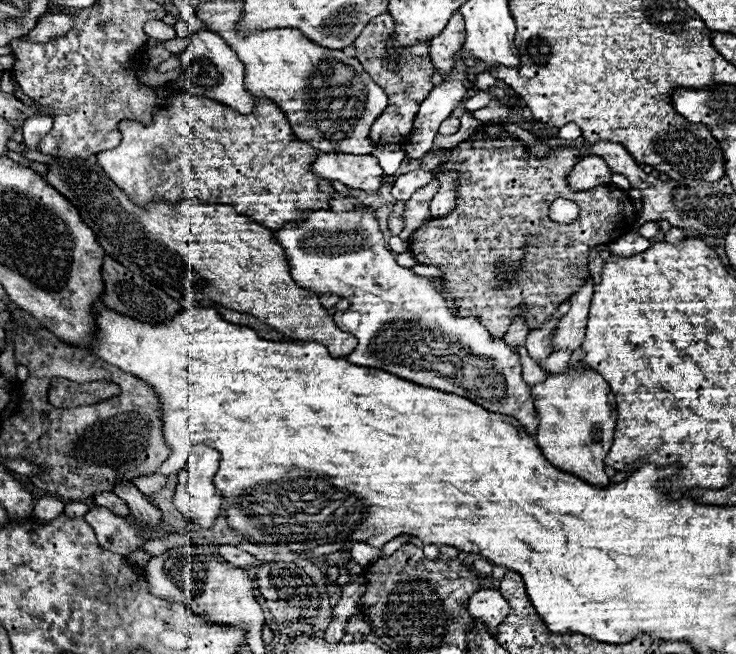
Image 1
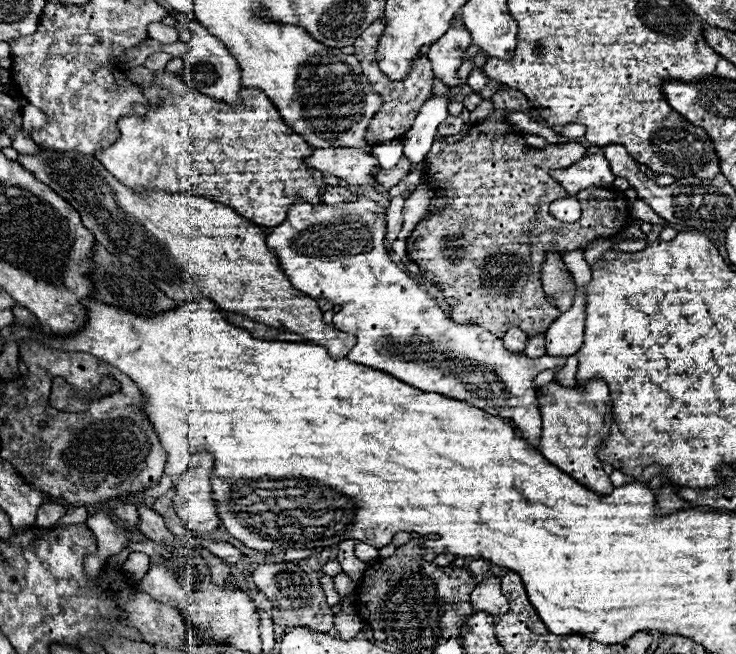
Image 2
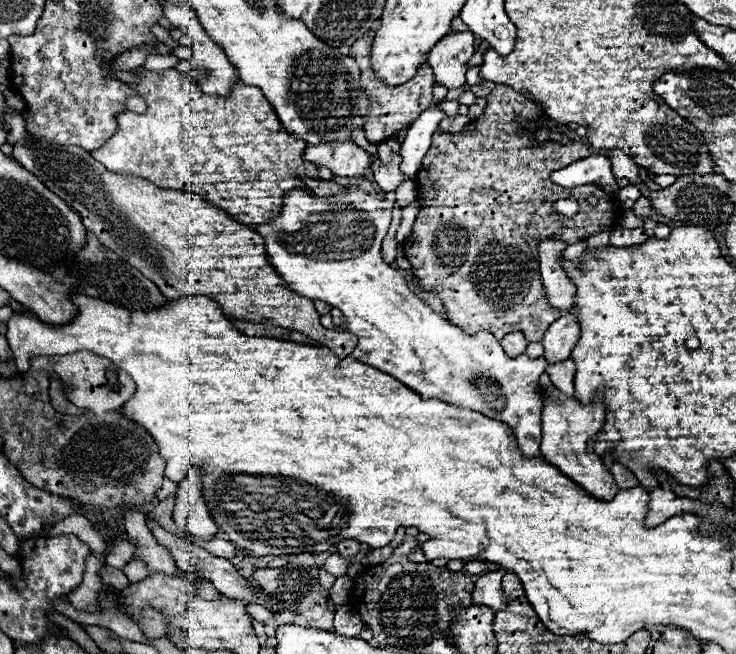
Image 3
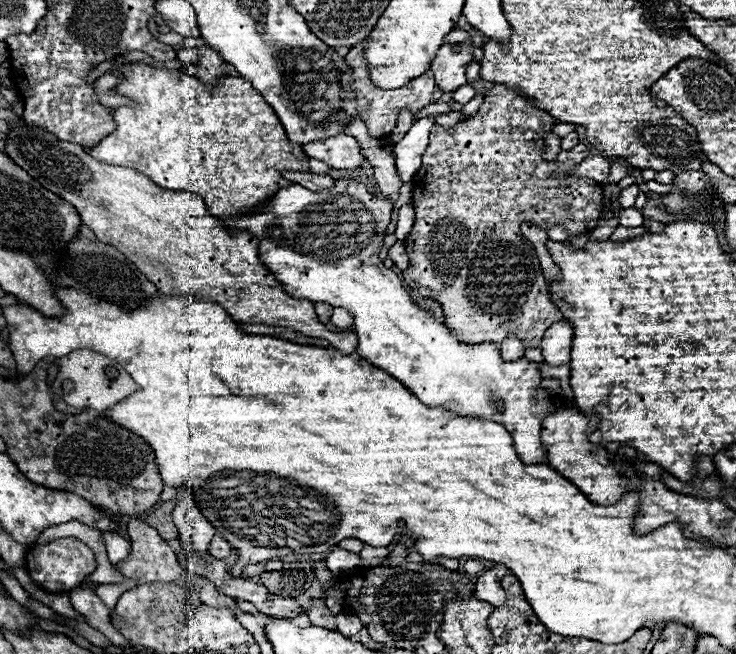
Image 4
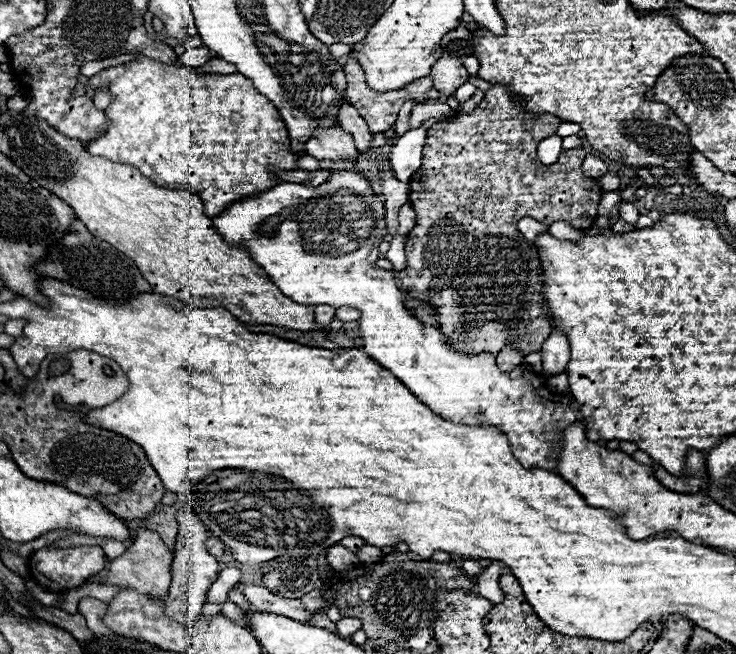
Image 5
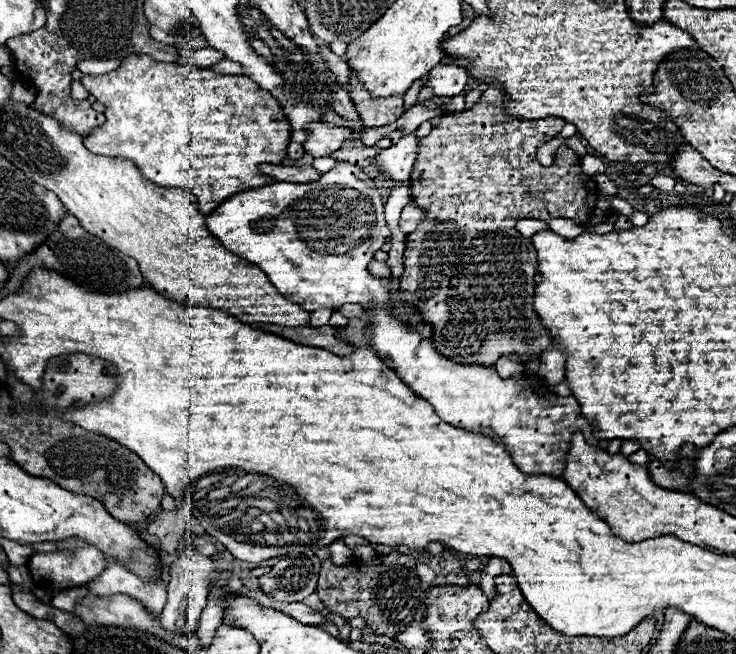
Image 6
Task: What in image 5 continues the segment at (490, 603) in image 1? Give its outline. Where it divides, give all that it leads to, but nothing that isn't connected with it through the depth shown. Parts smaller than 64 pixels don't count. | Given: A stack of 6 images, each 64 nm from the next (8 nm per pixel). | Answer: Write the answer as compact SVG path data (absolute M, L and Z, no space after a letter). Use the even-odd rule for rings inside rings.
M494 560L494 562L478 576L478 582L476 582L478 594L484 596L484 598L488 598L488 600L494 602L494 604L496 604L498 600L502 600L502 590L498 588L498 578L500 578L502 574L506 574L506 572L510 572L510 568L508 568L506 564L502 564L502 562Z

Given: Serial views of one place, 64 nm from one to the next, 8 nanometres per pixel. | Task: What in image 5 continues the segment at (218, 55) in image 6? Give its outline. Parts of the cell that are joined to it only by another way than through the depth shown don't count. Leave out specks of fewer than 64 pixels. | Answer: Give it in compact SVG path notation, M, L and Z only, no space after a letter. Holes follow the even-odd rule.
M202 46L202 48L188 48L188 50L184 52L184 56L180 58L182 64L192 66L192 68L204 66L204 64L210 62L210 60L212 60L212 52L210 52L206 46Z

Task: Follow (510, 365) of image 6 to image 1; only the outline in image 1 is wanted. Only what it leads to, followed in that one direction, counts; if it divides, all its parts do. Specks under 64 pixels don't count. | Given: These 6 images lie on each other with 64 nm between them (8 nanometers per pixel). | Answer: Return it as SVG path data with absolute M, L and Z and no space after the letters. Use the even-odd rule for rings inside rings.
M522 318L514 320L508 328L508 332L504 334L504 340L510 348L516 348L516 346L524 346L524 340L528 336L528 328L526 328L526 322Z

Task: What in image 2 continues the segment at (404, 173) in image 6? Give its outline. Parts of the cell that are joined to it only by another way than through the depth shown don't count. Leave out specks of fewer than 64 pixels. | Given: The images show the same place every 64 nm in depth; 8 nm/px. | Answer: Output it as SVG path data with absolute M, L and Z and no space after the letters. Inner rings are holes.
M448 94L446 96L432 96L418 112L412 128L404 134L404 156L410 160L412 170L418 170L424 162L438 126L448 118Z

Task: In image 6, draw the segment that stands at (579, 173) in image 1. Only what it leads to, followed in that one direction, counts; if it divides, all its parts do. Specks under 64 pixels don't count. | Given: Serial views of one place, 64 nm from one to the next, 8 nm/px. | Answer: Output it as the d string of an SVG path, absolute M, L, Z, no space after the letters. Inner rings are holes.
M584 156L582 158L582 172L588 174L588 176L598 176L598 174L604 174L606 172L606 166L600 158L594 158L594 156Z

